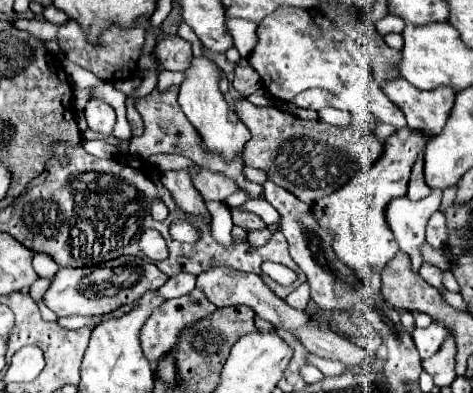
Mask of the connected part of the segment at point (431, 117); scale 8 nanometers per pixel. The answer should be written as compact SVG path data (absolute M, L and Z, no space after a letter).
M391 80L383 86L383 92L405 114L409 128L429 138L441 134L455 104L455 92L449 86L423 92L405 80Z

